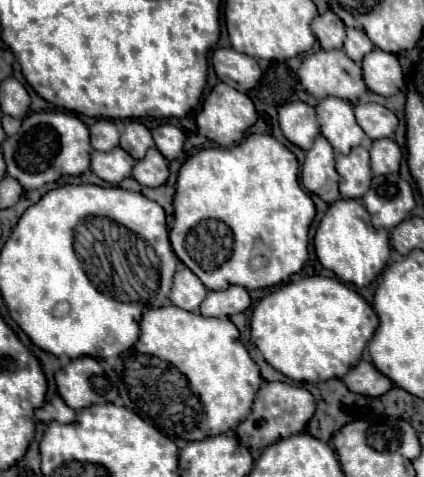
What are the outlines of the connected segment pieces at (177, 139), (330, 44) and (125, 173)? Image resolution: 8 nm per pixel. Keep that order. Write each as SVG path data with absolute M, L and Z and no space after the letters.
M161 124L157 128L153 128L153 140L155 140L155 146L157 150L167 158L167 160L173 160L173 158L179 158L181 150L183 150L183 142L185 142L185 134L171 126L171 124Z
M329 10L323 16L317 16L311 24L311 30L315 32L319 44L323 50L339 50L343 48L345 40L345 24Z
M119 146L109 152L91 152L91 170L107 184L119 184L131 176L135 160Z

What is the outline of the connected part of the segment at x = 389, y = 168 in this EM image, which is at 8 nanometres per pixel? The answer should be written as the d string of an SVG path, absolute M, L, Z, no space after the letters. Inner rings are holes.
M377 140L371 144L371 170L373 174L393 174L399 172L399 162L401 162L401 150L399 146L389 140Z

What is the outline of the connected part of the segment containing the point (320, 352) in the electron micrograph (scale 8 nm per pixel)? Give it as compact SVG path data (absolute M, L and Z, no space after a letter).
M311 276L283 284L257 302L251 314L251 340L263 358L295 382L343 378L361 360L363 348L377 328L373 308L335 278Z

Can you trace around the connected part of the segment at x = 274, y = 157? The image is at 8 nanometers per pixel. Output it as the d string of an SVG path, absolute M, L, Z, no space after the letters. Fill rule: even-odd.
M249 134L237 146L205 148L193 154L179 170L173 206L175 224L169 232L173 252L209 290L225 290L233 284L247 290L277 286L301 272L307 260L309 228L316 209L299 184L295 154L269 134ZM263 253L269 255L269 262L260 258Z

